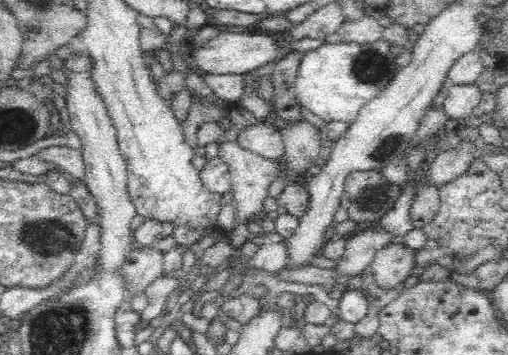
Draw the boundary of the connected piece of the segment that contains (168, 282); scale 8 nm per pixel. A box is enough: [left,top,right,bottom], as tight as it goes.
[138,277,180,330]

